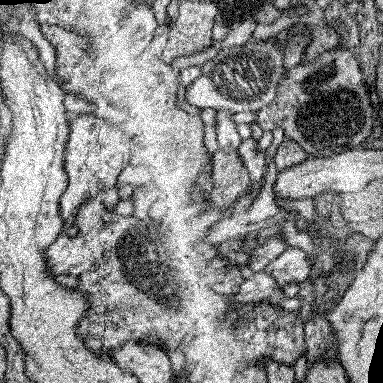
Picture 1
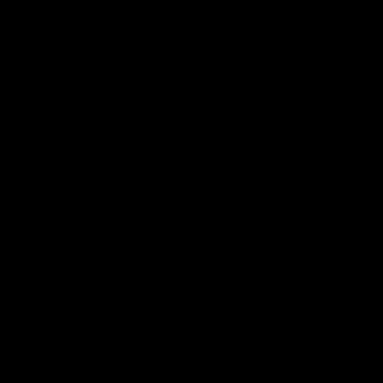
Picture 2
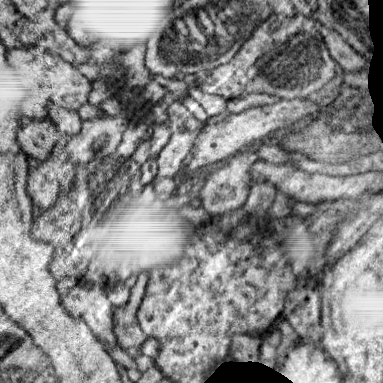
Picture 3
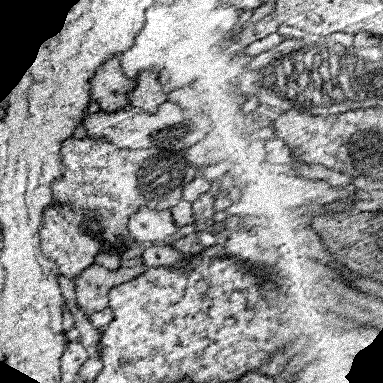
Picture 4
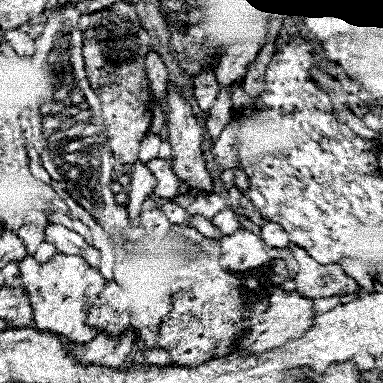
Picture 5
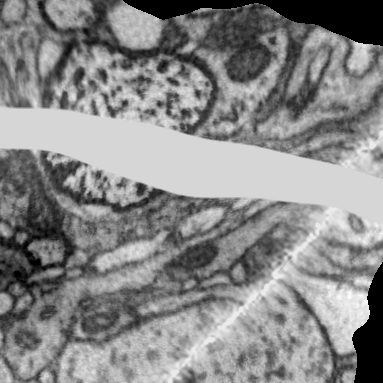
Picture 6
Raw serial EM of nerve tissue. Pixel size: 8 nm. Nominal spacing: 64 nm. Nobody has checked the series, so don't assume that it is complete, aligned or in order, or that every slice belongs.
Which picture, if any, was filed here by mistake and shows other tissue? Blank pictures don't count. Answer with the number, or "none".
6

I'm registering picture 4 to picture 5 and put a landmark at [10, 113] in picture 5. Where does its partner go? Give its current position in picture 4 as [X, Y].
[350, 25]

